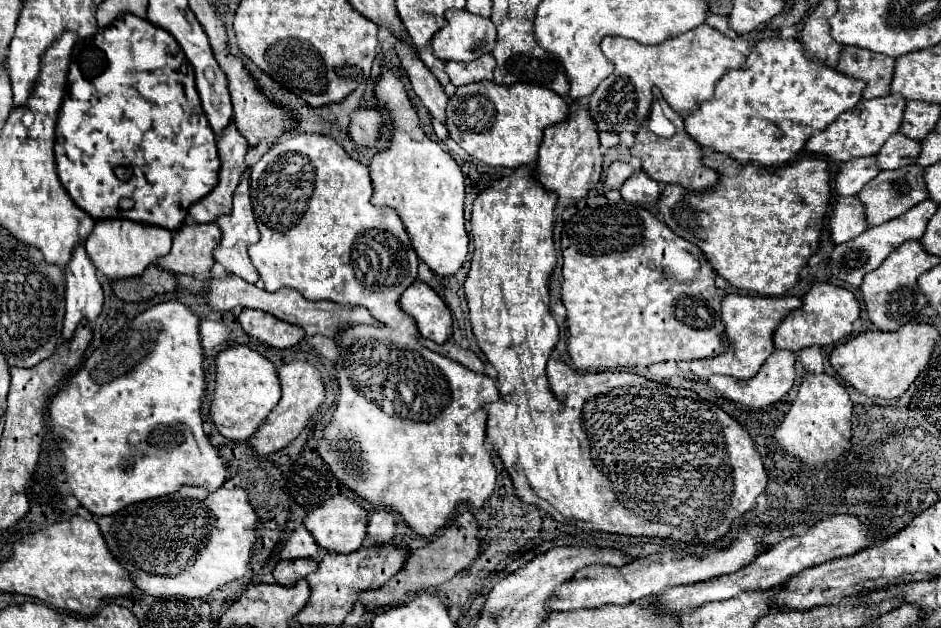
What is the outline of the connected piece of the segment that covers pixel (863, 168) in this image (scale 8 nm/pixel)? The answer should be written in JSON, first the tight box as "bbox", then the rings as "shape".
{"bbox":[835,156,879,196],"shape":[[[861,156],[845,162],[837,174],[835,188],[841,196],[859,194],[861,188],[871,182],[879,174],[879,166],[875,156]]]}

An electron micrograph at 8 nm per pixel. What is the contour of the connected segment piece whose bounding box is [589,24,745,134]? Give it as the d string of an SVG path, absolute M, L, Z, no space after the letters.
M707 24L669 38L657 46L645 46L621 36L607 36L601 42L601 50L607 60L615 64L615 70L589 96L589 114L599 132L615 134L635 134L635 130L641 128L649 116L653 86L659 86L671 108L675 108L681 116L687 116L689 110L697 110L705 100L713 98L717 82L729 70L737 70L745 62L745 56L735 50L733 40Z

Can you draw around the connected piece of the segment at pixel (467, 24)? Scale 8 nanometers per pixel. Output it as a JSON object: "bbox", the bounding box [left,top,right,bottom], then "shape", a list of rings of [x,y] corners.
{"bbox":[431,10,495,62],"shape":[[[449,10],[447,26],[431,38],[433,54],[445,62],[473,62],[495,46],[495,26],[489,18],[473,16],[467,10]]]}

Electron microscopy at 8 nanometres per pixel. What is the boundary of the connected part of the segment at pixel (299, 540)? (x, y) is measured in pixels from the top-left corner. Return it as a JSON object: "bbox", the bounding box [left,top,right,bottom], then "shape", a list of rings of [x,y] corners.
{"bbox":[281,526,323,558],"shape":[[[299,526],[291,538],[287,540],[285,548],[281,550],[281,558],[319,558],[319,554],[323,554],[323,550],[317,546],[317,542],[313,542],[309,530],[305,530],[305,526]]]}

